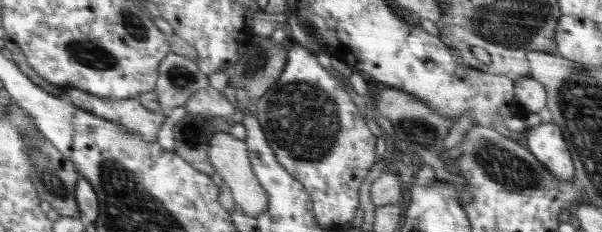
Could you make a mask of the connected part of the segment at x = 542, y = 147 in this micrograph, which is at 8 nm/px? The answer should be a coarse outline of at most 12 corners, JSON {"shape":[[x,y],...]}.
{"shape":[[548,122],[525,132],[525,145],[554,177],[574,181],[561,129]]}

